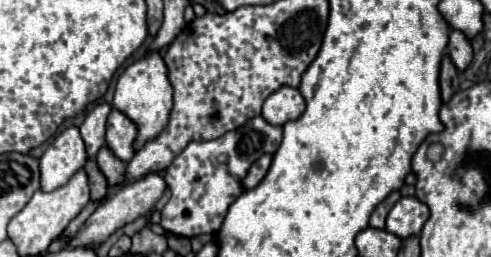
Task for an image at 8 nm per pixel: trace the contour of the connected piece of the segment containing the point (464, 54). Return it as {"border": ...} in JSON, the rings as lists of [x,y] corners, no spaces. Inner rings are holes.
{"border":[[[451,30],[447,52],[449,52],[453,64],[455,64],[461,72],[463,72],[463,70],[471,64],[471,60],[473,60],[471,42],[469,42],[469,38],[467,38],[461,30]]]}

